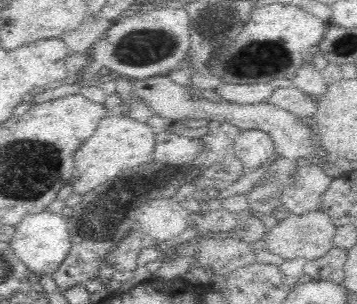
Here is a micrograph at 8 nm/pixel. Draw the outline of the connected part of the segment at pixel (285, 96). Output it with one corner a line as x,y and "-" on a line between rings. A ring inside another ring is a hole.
294,85
276,87
274,93
266,101
296,114
299,118
313,117
317,112
316,107
318,107
314,96
308,96
306,92
296,88

